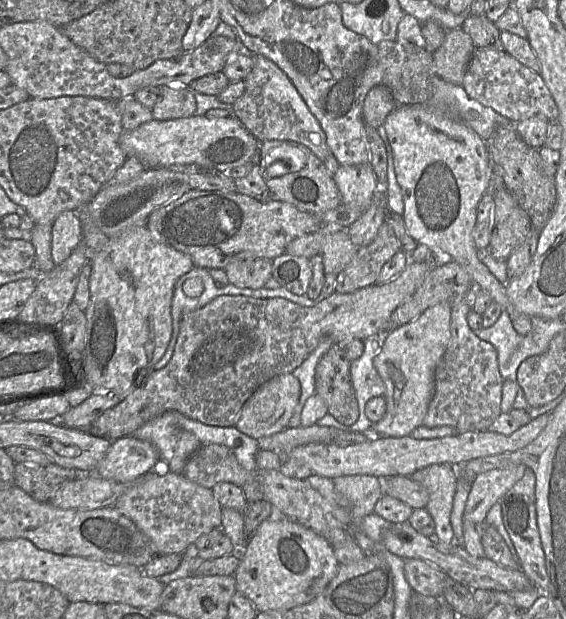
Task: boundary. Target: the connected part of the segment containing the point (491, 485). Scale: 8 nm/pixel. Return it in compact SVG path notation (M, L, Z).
M519 464L477 474L471 483L463 523L483 524L490 508L523 477L527 468L526 465Z

